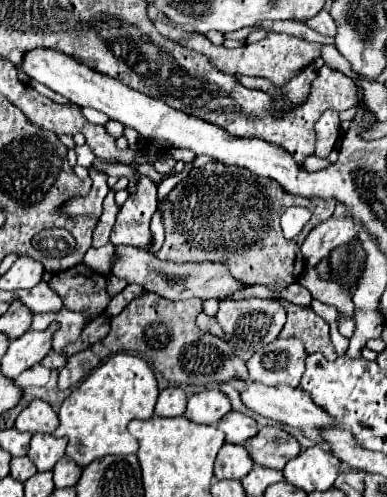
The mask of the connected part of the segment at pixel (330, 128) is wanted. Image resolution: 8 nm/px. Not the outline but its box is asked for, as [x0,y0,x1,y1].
[316,111,340,159]

